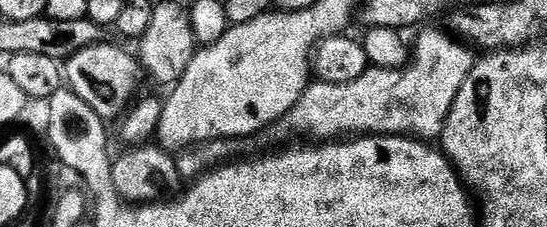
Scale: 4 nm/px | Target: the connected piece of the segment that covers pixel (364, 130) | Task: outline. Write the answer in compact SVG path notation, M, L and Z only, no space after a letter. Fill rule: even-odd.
M444 29L424 30L420 31L422 34L418 36L417 43L411 46L411 64L406 64L399 70L370 68L363 72L363 76L359 76L359 80L351 80L351 84L331 84L320 80L310 84L295 104L295 108L291 108L287 115L290 132L302 134L305 137L302 139L305 140L345 140L350 136L412 136L418 140L440 139L447 116L451 112L451 104L455 104L455 96L459 96L463 88L463 80L471 72L475 54L470 47L450 37Z

